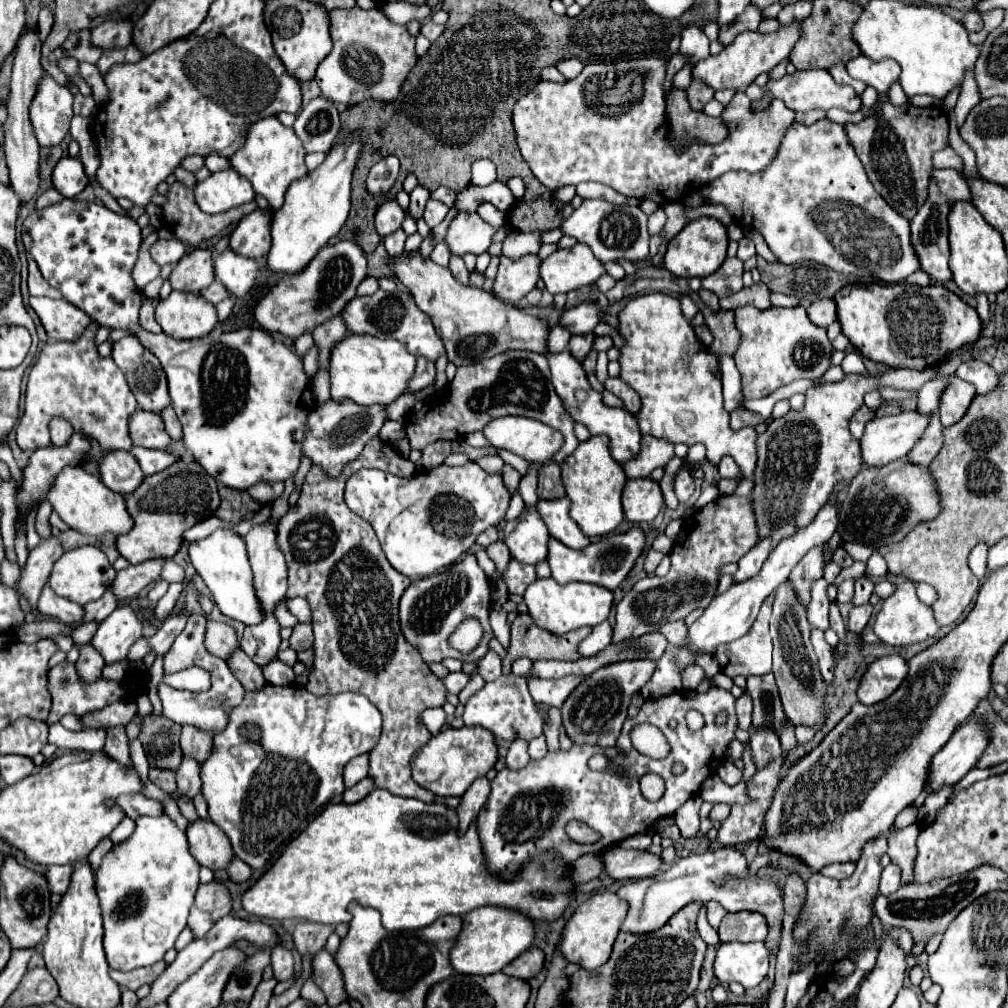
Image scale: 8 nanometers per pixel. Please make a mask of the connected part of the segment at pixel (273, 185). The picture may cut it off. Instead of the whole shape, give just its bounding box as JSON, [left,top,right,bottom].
[231,117,307,211]

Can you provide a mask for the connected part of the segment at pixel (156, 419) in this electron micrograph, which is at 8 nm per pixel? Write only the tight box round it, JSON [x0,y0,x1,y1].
[129,409,171,449]

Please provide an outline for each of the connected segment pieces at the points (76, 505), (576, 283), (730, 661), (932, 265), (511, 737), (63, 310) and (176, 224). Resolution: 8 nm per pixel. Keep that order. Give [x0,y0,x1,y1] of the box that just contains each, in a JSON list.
[[47,465,133,535],[541,243,605,295],[715,597,773,675],[911,169,971,283],[463,673,543,741],[29,297,91,341],[163,183,259,247]]

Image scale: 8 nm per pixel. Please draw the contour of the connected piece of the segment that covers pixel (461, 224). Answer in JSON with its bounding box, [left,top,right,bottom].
[445,213,495,255]

